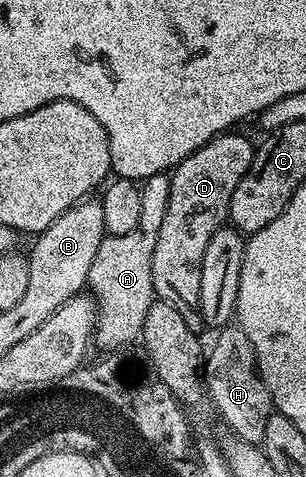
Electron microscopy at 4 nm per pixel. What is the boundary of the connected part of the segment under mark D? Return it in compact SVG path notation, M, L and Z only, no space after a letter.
M238 131L219 133L204 147L192 151L169 174L170 194L168 195L168 211L164 211L164 223L156 235L156 249L152 251L152 283L157 300L166 301L179 311L193 310L200 299L200 267L204 263L204 251L208 248L208 239L227 220L230 212L232 191L236 191L236 183L244 179L248 167L252 167L255 142L241 137Z

